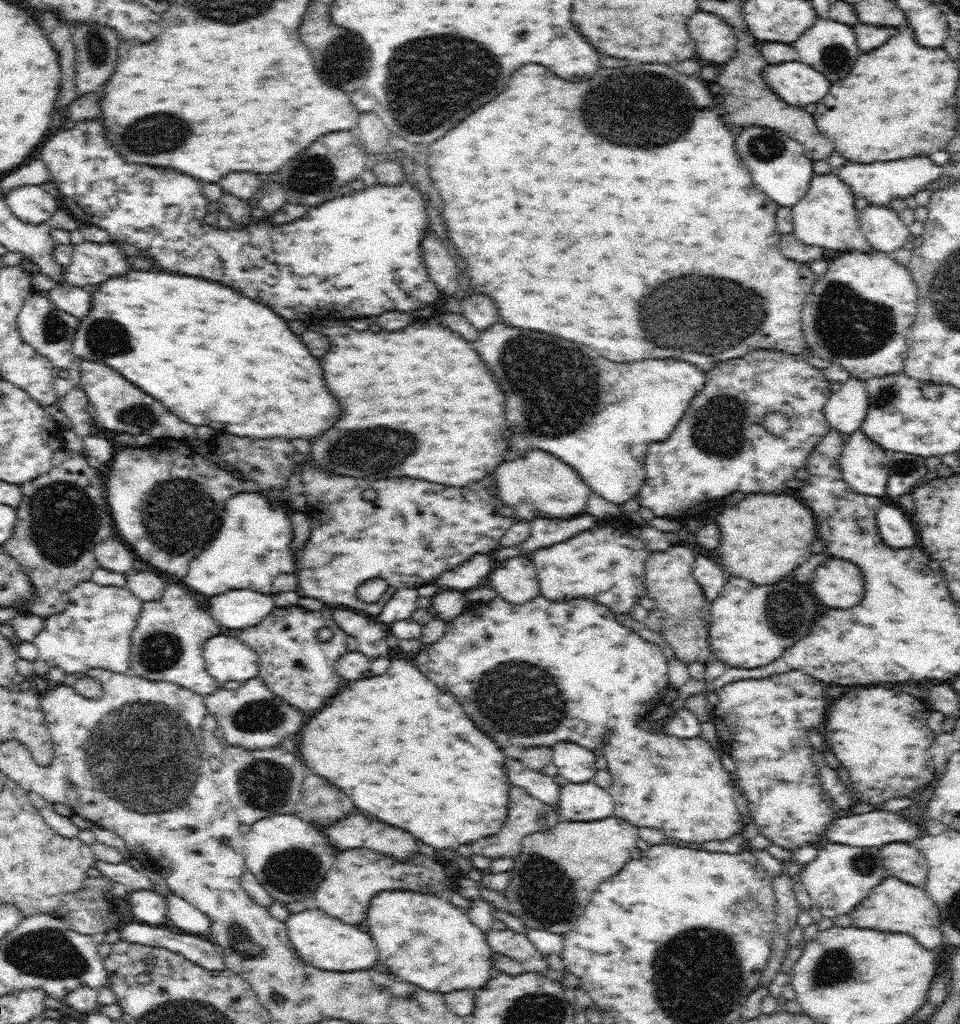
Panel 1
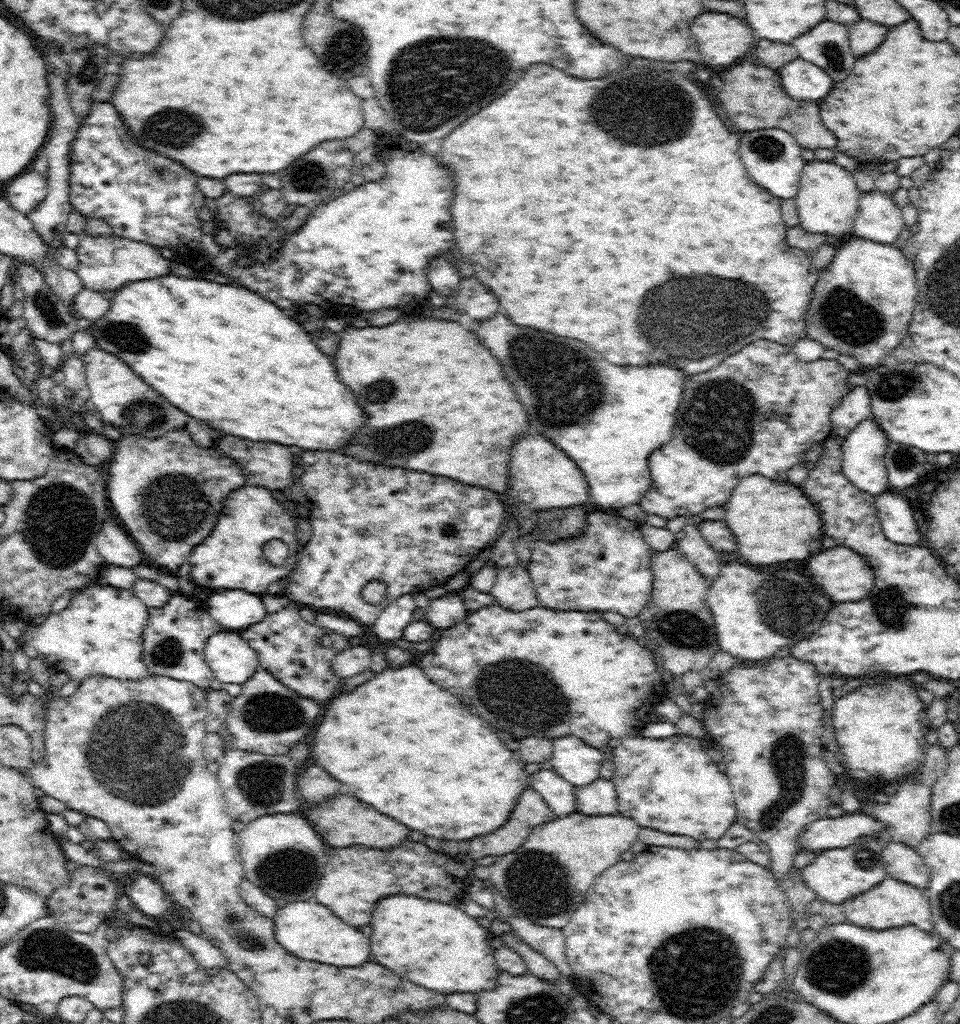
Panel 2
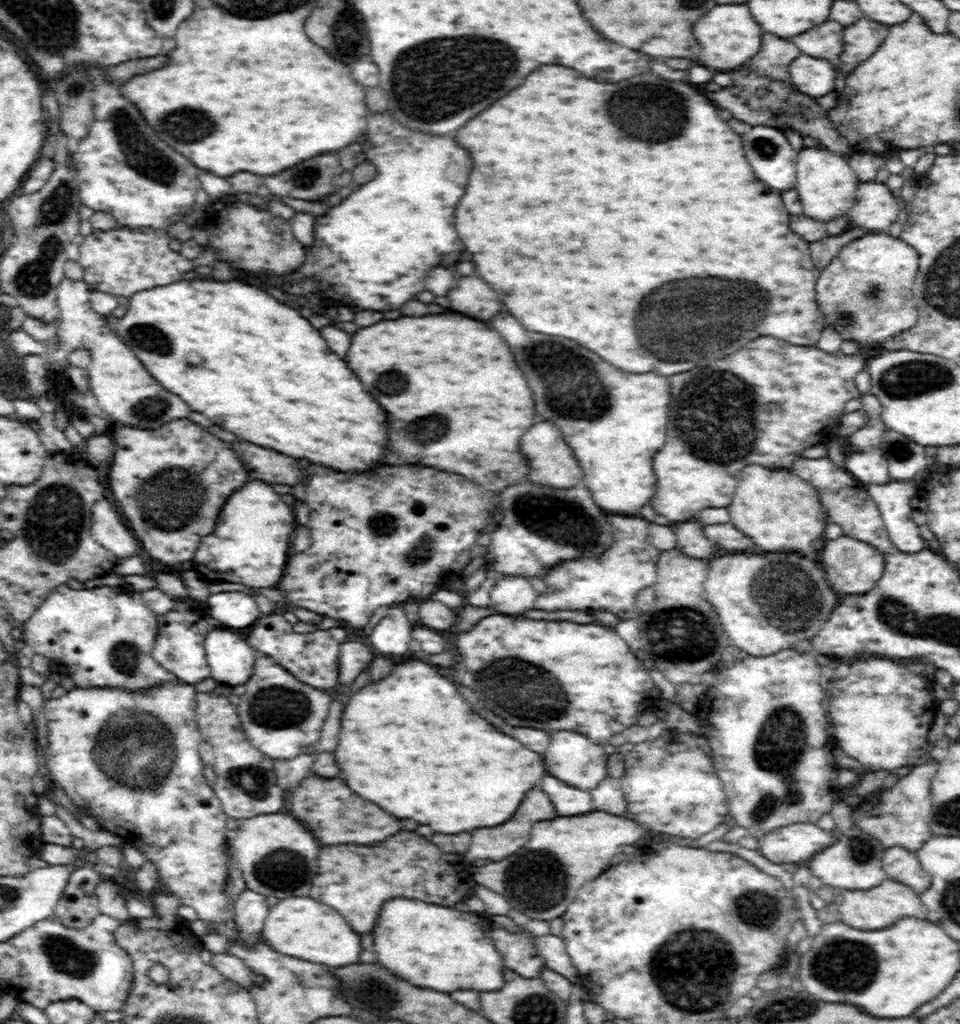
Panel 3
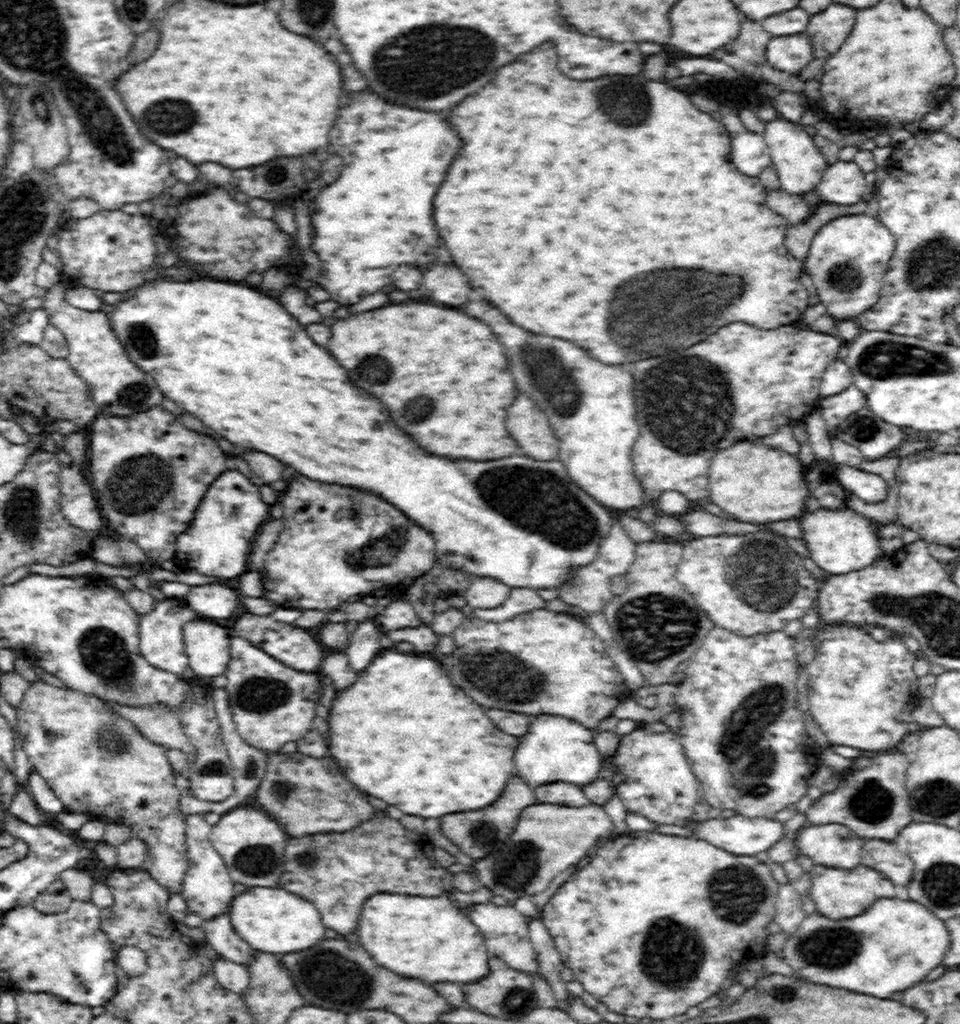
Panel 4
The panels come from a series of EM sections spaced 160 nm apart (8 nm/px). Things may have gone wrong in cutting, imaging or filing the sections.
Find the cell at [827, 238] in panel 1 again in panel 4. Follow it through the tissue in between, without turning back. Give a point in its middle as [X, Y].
[800, 165]

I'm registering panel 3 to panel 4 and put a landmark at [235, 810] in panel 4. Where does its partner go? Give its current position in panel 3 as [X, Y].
[257, 817]

